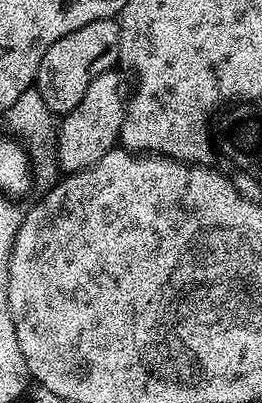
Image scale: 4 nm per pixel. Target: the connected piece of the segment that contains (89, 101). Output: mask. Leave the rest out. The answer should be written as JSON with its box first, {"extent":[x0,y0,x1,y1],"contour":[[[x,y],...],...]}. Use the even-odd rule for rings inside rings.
{"extent":[56,68,127,174],"contour":[[[116,68],[103,71],[87,87],[83,99],[79,99],[79,107],[75,107],[70,113],[60,118],[56,137],[56,158],[66,174],[78,173],[103,159],[107,151],[111,151],[121,140],[121,128],[125,118],[127,104],[127,89],[121,82]]]}

